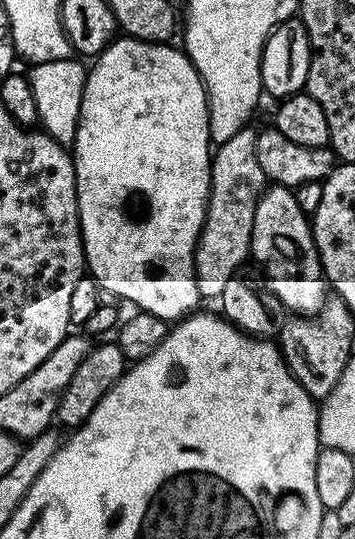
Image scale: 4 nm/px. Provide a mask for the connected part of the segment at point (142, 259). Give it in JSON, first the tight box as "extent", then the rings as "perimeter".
{"extent":[72,36,212,324],"perimeter":[[[118,36],[102,49],[102,53],[97,55],[93,62],[94,67],[91,65],[86,75],[78,131],[72,147],[78,189],[78,215],[82,225],[82,246],[86,250],[88,274],[105,293],[107,290],[108,293],[131,302],[139,311],[160,316],[167,324],[174,324],[195,313],[199,309],[198,302],[200,303],[197,276],[194,273],[194,250],[197,248],[202,226],[205,224],[206,207],[209,204],[212,159],[206,87],[203,86],[202,77],[198,75],[198,70],[190,62],[188,55],[179,47],[177,50],[174,44],[142,42],[139,38]]]}

